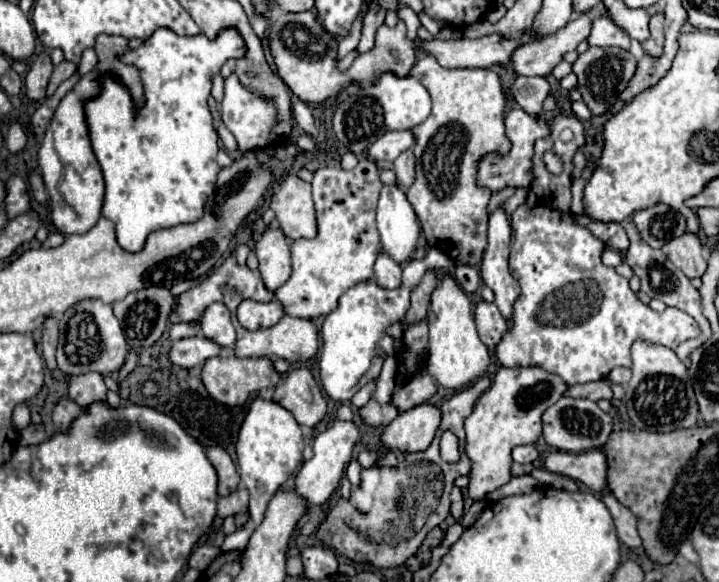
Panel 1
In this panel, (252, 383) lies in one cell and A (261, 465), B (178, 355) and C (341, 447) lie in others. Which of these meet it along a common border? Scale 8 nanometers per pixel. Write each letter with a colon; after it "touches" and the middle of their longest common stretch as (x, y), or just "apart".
A: touches (251, 396)
B: touches (213, 356)
C: apart

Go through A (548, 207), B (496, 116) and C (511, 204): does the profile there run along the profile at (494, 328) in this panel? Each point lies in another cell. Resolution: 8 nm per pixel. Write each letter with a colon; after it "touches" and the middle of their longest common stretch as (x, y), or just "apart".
A: touches (504, 332)
B: apart
C: apart

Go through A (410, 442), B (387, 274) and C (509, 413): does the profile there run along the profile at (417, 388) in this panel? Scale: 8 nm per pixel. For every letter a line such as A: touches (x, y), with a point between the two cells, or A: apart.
A: touches (413, 407)
B: apart
C: apart

